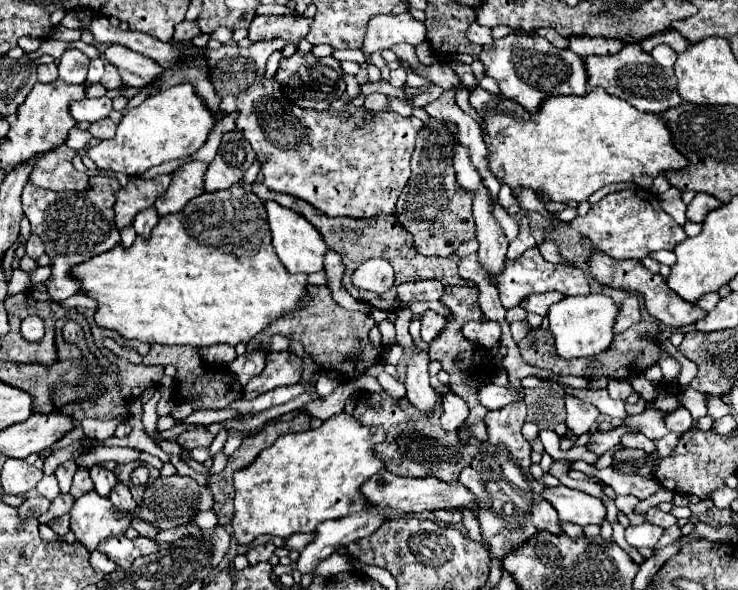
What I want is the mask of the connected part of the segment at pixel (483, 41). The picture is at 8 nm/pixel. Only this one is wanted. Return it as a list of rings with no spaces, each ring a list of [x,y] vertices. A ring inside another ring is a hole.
[[[473,22],[473,24],[469,26],[467,38],[469,38],[473,44],[479,44],[479,46],[487,46],[487,44],[493,42],[493,38],[491,38],[491,28],[485,28],[485,26],[477,24],[477,22]]]

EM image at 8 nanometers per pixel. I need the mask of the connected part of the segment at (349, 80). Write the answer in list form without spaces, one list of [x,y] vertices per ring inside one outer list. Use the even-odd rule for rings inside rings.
[[[344,73],[343,79],[345,80],[346,83],[345,95],[350,99],[356,98],[361,91],[360,91],[360,85],[356,80],[355,76]]]

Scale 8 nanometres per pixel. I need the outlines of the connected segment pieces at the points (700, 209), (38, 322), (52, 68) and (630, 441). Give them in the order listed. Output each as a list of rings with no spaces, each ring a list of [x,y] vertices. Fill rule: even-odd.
[[[695,194],[693,202],[687,206],[687,220],[701,222],[711,210],[719,208],[721,202],[711,194]]]
[[[29,316],[21,322],[21,334],[23,338],[43,338],[43,320],[37,316]]]
[[[51,62],[51,64],[39,64],[37,78],[39,78],[39,82],[53,82],[57,78],[57,66],[55,66],[55,62]]]
[[[627,432],[627,434],[621,438],[621,444],[627,446],[627,448],[641,448],[641,450],[645,450],[645,452],[655,452],[653,442],[651,442],[647,436],[643,436],[641,432]]]

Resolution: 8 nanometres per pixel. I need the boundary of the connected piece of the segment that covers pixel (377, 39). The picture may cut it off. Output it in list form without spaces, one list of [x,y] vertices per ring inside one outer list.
[[[409,12],[405,14],[379,14],[369,20],[365,42],[363,42],[363,52],[373,54],[387,50],[399,42],[407,44],[421,44],[425,40],[425,24],[417,22]]]

